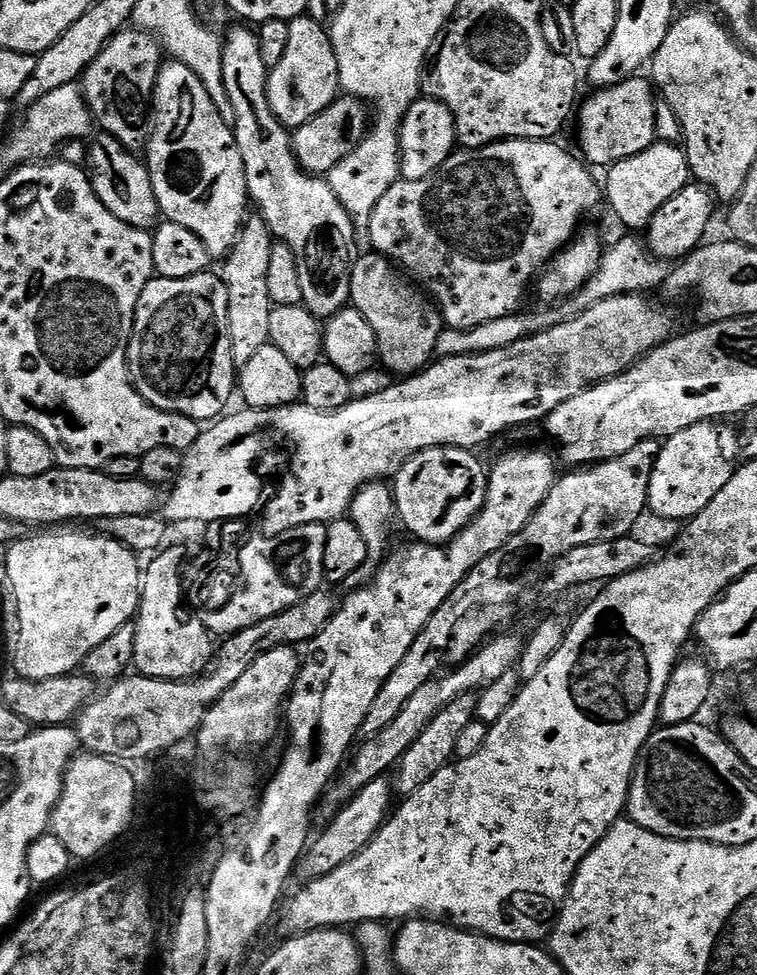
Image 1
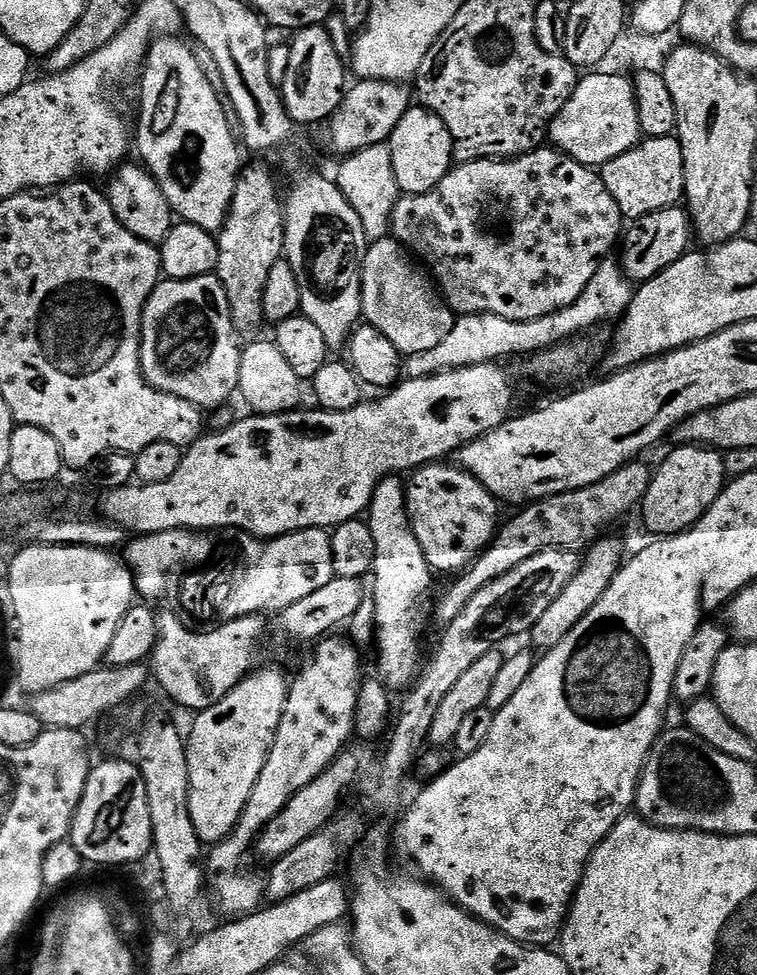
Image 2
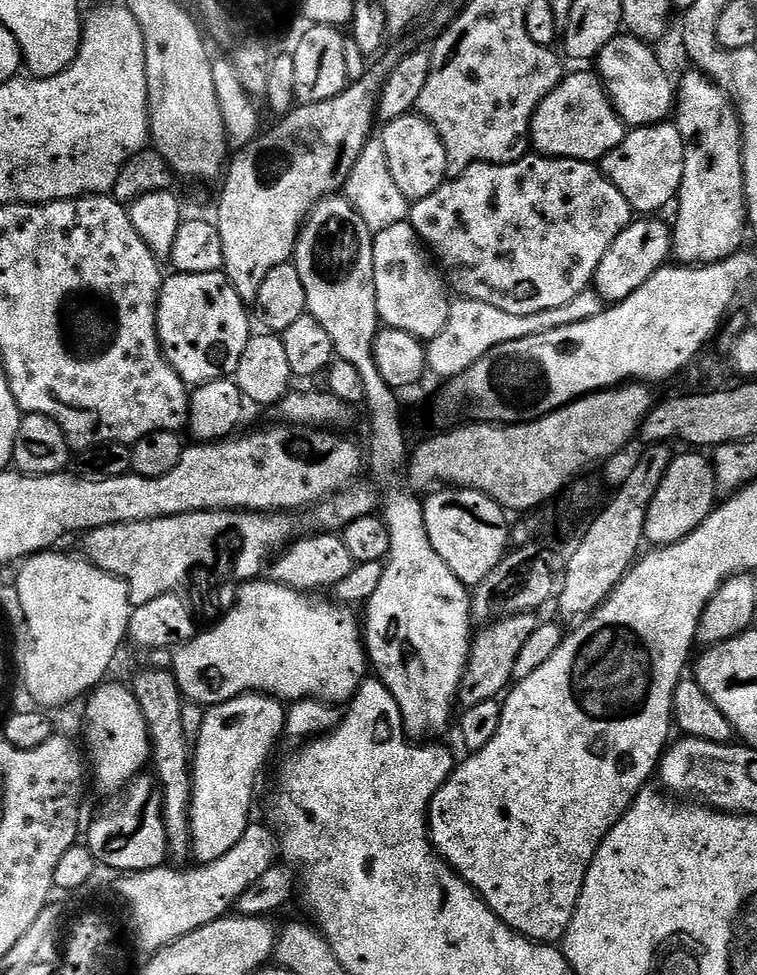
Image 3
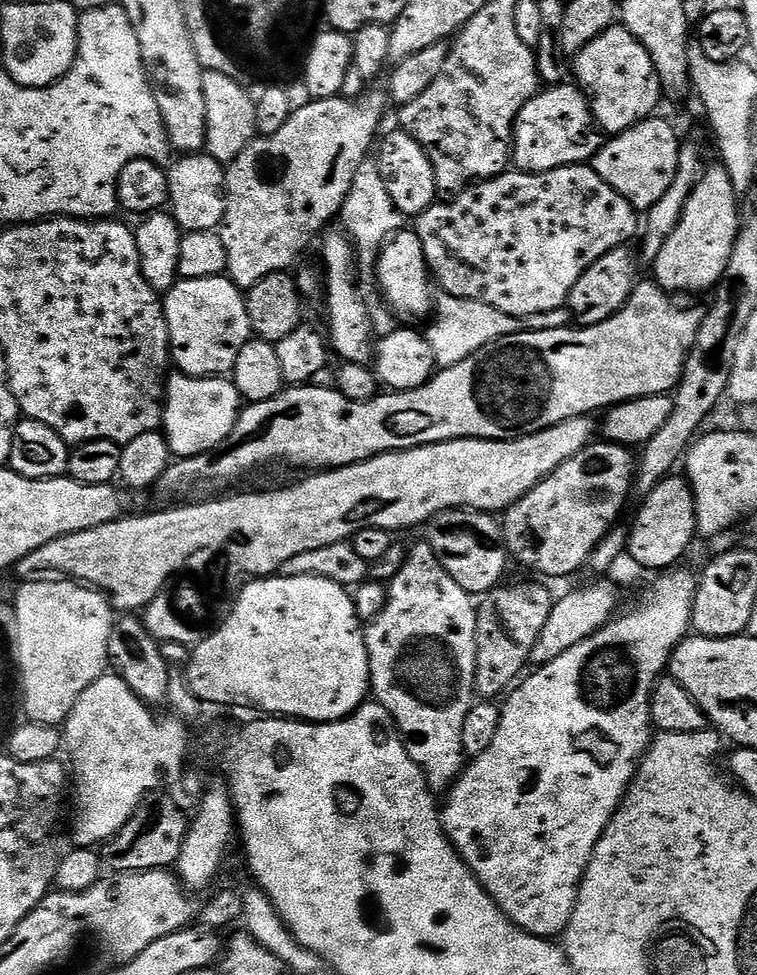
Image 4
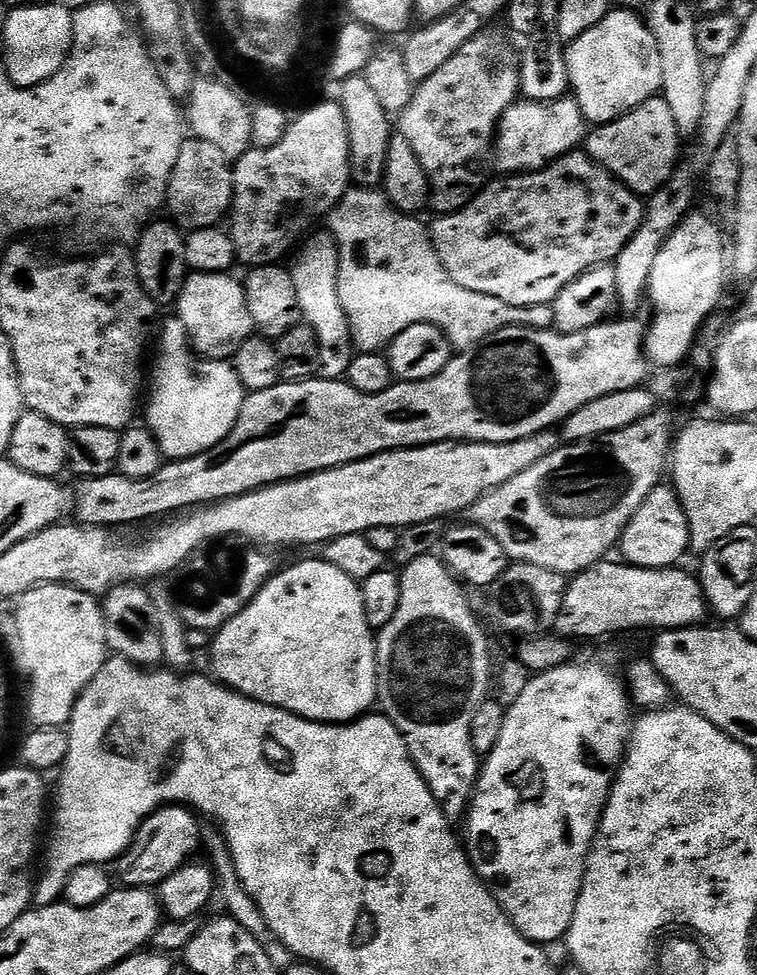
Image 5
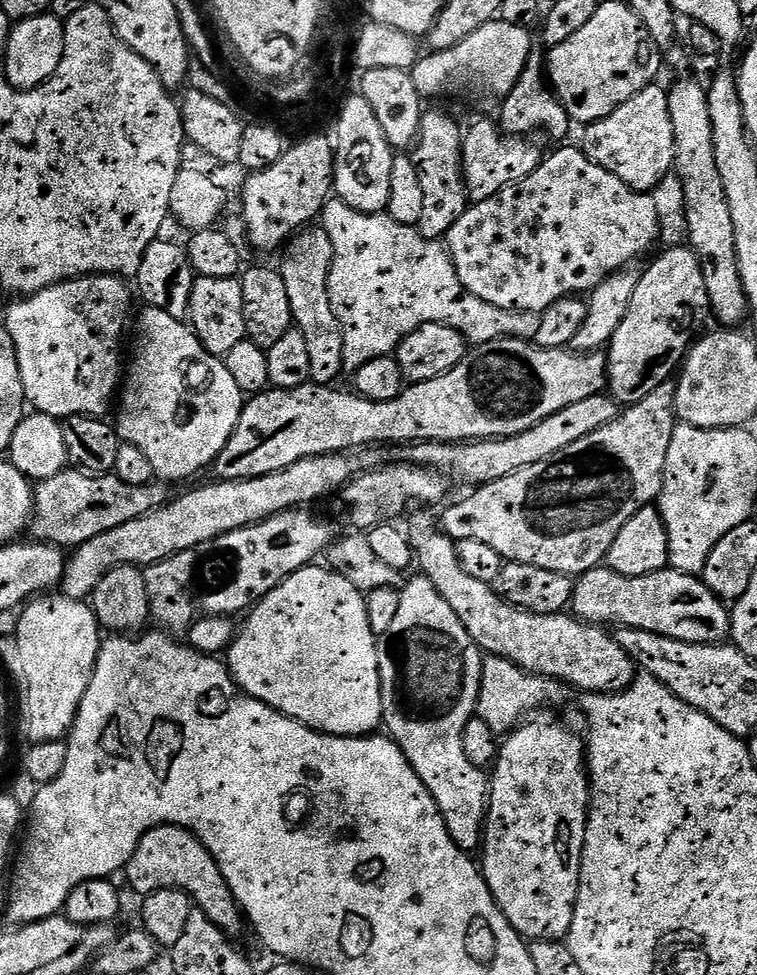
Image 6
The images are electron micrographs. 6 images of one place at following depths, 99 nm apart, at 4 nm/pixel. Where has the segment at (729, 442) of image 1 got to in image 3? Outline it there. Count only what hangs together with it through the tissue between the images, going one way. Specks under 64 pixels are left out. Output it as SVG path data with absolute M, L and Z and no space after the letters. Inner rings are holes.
M696 450L685 452L688 452L685 456L673 455L662 478L662 486L658 486L658 494L654 494L650 502L644 526L644 539L649 545L663 546L686 538L717 507L716 469L712 467L711 459Z

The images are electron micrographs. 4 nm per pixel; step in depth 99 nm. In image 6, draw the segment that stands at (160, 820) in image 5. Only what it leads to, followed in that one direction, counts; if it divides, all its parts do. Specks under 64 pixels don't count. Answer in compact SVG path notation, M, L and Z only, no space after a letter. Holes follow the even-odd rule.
M163 824L147 832L130 858L126 875L129 886L141 892L140 896L144 898L167 888L179 888L187 892L195 907L207 914L230 937L239 937L239 932L246 928L246 917L236 903L226 878L222 878L218 862L194 833L177 824Z

